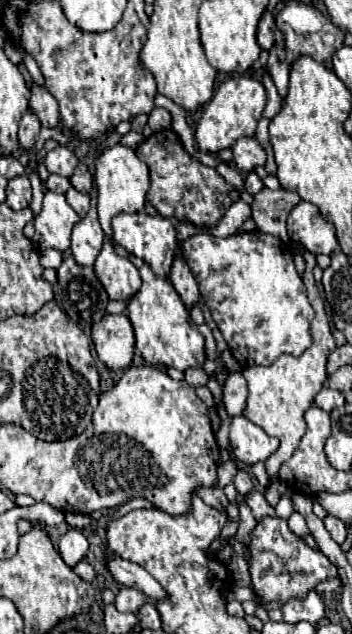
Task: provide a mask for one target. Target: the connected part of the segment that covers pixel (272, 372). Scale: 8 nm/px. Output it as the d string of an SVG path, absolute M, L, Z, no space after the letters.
M291 242L291 246L295 250L301 250L301 256L305 258L305 274L303 274L303 282L305 282L305 288L307 288L307 296L309 296L309 302L315 310L315 318L313 318L313 324L311 324L311 334L313 334L313 344L311 348L307 348L301 356L289 356L289 354L283 354L279 356L271 366L251 366L251 368L245 368L241 374L247 378L247 384L249 384L249 396L247 396L247 406L243 410L245 418L249 418L253 424L261 426L269 436L275 436L279 438L279 448L277 452L273 452L273 456L267 458L267 474L271 480L277 478L277 472L279 472L279 466L291 458L291 454L295 452L297 444L301 442L305 430L307 430L307 424L303 420L303 414L305 410L313 404L313 398L323 390L325 382L327 382L327 356L333 352L335 348L335 340L331 336L331 328L329 328L329 320L327 320L327 314L325 314L325 306L323 306L323 300L319 296L319 290L317 290L317 284L313 280L313 268L317 266L317 260L315 256L305 248L301 246L299 242Z

